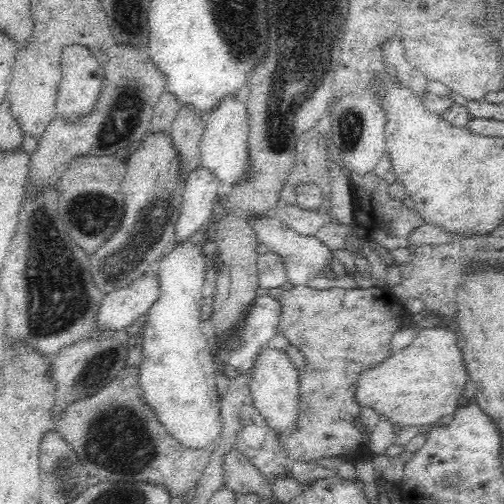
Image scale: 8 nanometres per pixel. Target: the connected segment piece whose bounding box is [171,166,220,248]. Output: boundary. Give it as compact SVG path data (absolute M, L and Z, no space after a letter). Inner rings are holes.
M200 166L187 176L183 206L176 222L173 248L196 242L198 234L210 226L213 216L213 201L218 194L220 182L212 171Z

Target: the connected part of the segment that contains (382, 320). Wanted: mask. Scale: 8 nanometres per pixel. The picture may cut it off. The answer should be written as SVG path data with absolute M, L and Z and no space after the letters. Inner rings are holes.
M303 285L284 288L276 298L280 303L277 334L283 335L306 360L299 372L299 418L289 435L278 436L280 444L291 461L307 463L336 454L354 454L368 463L366 428L358 429L352 423L361 415L360 405L354 401L354 382L362 370L374 368L394 354L391 341L404 327L404 303L382 287L314 290Z

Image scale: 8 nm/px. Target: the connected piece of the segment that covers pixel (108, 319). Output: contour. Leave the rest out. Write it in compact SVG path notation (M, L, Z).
M144 275L127 288L105 294L96 314L98 334L90 340L98 340L108 331L131 329L133 324L146 316L148 309L160 296L159 279L156 275Z

